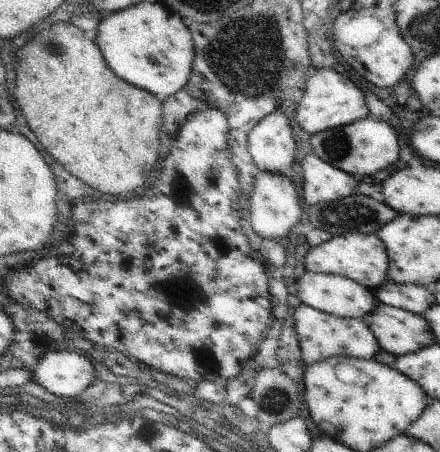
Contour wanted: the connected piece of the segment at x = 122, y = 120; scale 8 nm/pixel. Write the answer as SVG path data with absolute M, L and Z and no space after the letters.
M60 21L44 33L38 33L16 53L16 57L16 103L46 151L74 177L102 193L126 195L136 187L142 187L160 155L162 101L114 75L96 42L68 21Z

